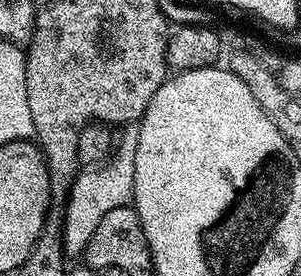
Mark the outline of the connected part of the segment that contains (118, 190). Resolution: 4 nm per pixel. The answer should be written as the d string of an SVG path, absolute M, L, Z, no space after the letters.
M135 125L123 127L124 139L115 143L114 149L106 162L101 162L95 168L84 168L79 171L76 180L72 182L72 190L68 194L68 201L64 204L64 253L65 255L83 255L90 236L94 236L95 229L102 221L102 216L110 212L110 208L122 208L132 202L134 192L134 156L136 155L136 141L140 135Z

